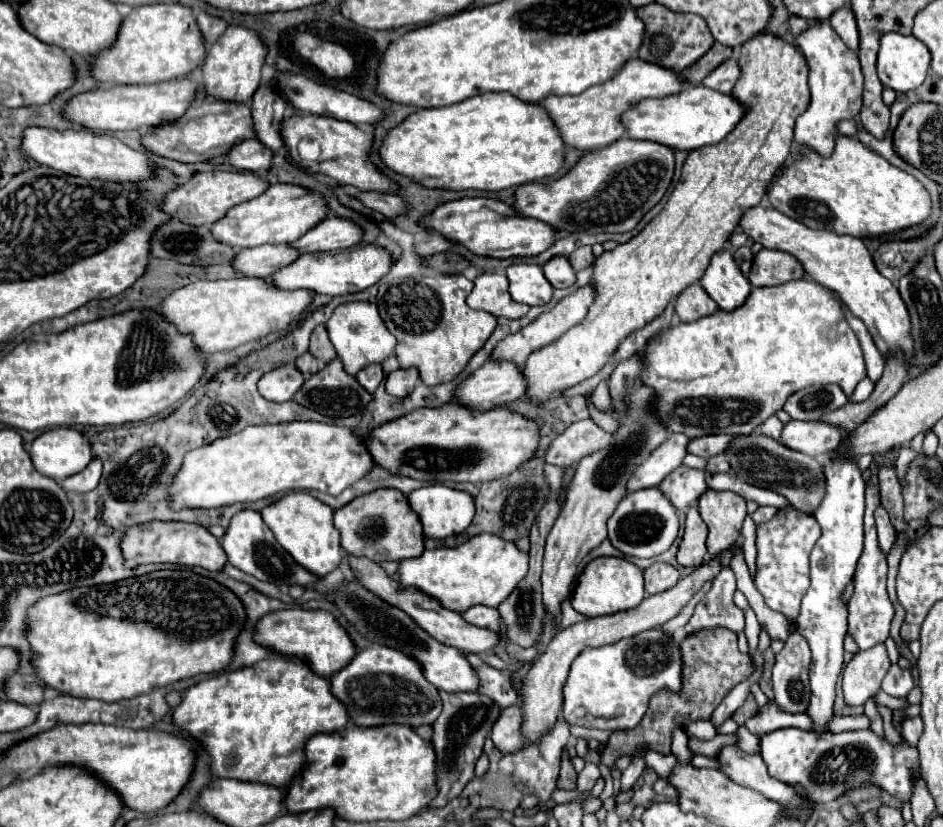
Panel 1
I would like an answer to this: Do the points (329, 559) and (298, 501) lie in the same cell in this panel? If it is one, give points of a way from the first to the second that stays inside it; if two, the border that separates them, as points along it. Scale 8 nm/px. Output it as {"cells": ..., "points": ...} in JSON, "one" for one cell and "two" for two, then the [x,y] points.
{"cells":"one","points":[[313,528]]}

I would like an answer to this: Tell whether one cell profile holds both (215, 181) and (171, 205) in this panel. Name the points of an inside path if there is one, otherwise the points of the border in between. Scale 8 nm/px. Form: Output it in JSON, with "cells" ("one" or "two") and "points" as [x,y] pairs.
{"cells":"one","points":[[185,200]]}

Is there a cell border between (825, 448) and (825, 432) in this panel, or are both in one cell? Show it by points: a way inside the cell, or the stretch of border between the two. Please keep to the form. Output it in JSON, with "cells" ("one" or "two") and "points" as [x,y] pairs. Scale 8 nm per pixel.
{"cells":"one","points":[[820,445]]}

